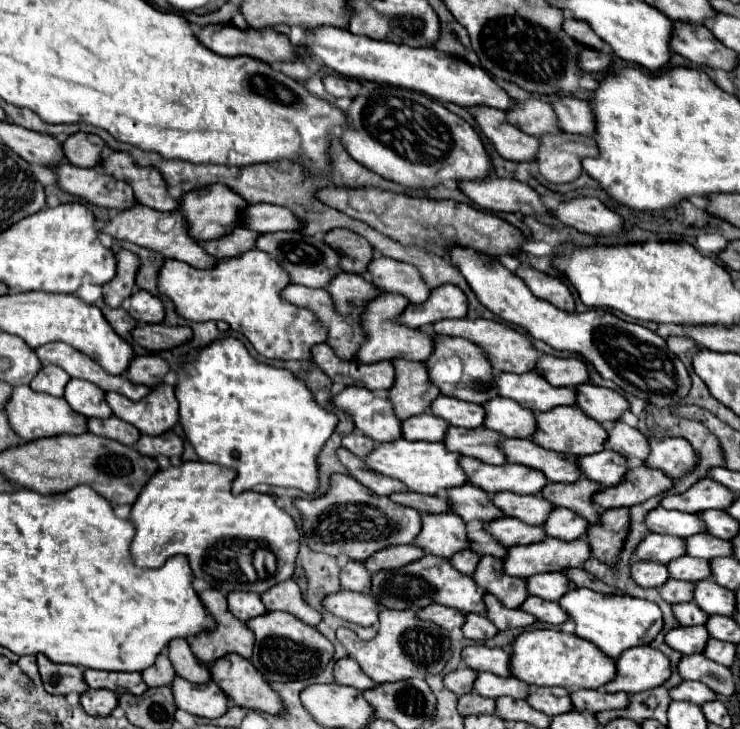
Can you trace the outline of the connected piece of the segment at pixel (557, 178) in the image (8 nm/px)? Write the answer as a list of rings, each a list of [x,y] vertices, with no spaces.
[[[544,135],[540,137],[540,151],[536,161],[540,163],[540,173],[550,183],[570,183],[582,173],[580,161],[584,157],[598,157],[596,141],[584,135]]]

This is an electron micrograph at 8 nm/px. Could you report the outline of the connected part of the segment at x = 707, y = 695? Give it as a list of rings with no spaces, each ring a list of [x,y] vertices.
[[[682,681],[678,687],[672,687],[670,693],[672,693],[674,701],[688,701],[688,703],[696,703],[696,705],[716,699],[716,693],[700,681]]]

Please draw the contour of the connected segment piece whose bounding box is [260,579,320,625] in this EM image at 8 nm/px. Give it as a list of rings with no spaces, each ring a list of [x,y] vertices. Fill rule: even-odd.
[[[292,579],[282,581],[280,585],[274,585],[272,589],[264,591],[260,595],[260,599],[262,599],[262,603],[264,603],[264,607],[268,611],[294,613],[296,619],[300,619],[300,621],[304,621],[308,625],[320,623],[320,613],[304,603],[300,587]]]

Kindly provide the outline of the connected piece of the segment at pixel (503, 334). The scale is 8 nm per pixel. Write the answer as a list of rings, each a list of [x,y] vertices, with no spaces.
[[[462,317],[462,319],[442,319],[442,321],[436,321],[432,325],[434,333],[438,335],[452,335],[452,337],[462,337],[466,341],[472,341],[474,345],[478,345],[484,355],[488,357],[492,369],[496,373],[500,371],[510,371],[510,373],[528,373],[536,359],[538,359],[538,351],[532,347],[532,343],[520,335],[518,331],[514,331],[512,327],[504,325],[504,323],[496,323],[496,321],[488,321],[488,319],[468,319],[468,317]]]

